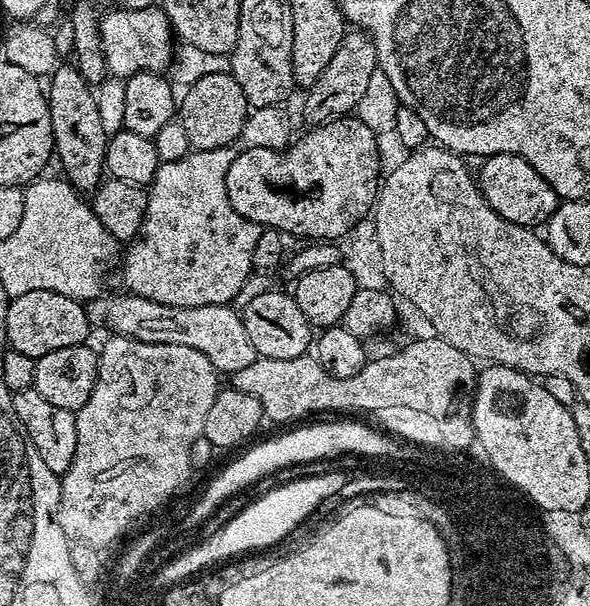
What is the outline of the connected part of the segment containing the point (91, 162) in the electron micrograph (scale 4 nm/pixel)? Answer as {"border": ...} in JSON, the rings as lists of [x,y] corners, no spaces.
{"border":[[[74,64],[57,65],[49,75],[49,82],[51,87],[48,85],[45,93],[49,104],[49,120],[53,124],[57,162],[59,158],[66,181],[76,190],[93,192],[105,177],[105,152],[109,137],[109,129],[103,123],[103,114],[95,99],[96,91]]]}

